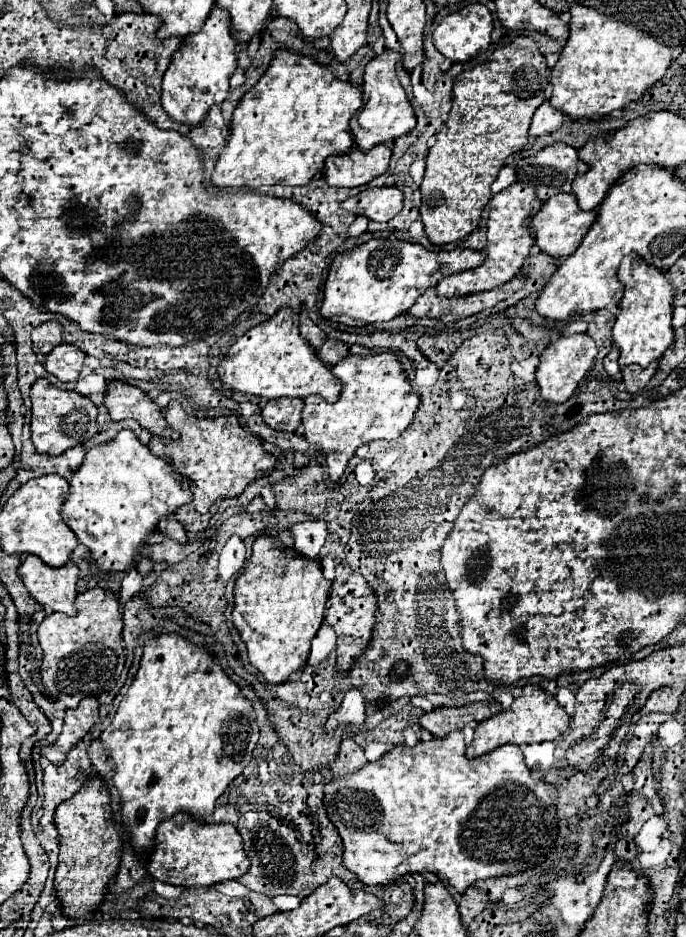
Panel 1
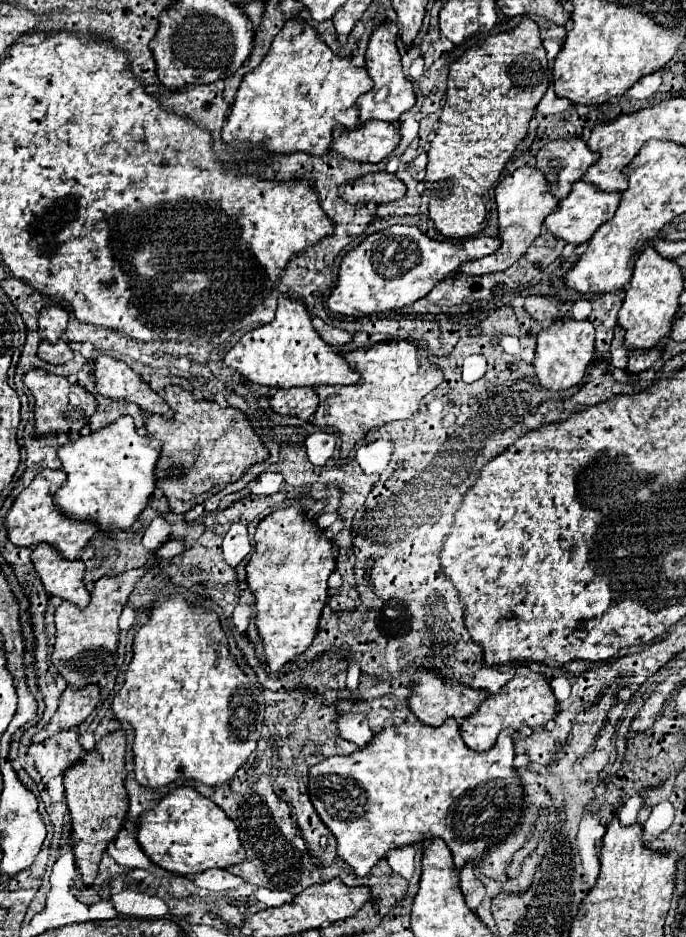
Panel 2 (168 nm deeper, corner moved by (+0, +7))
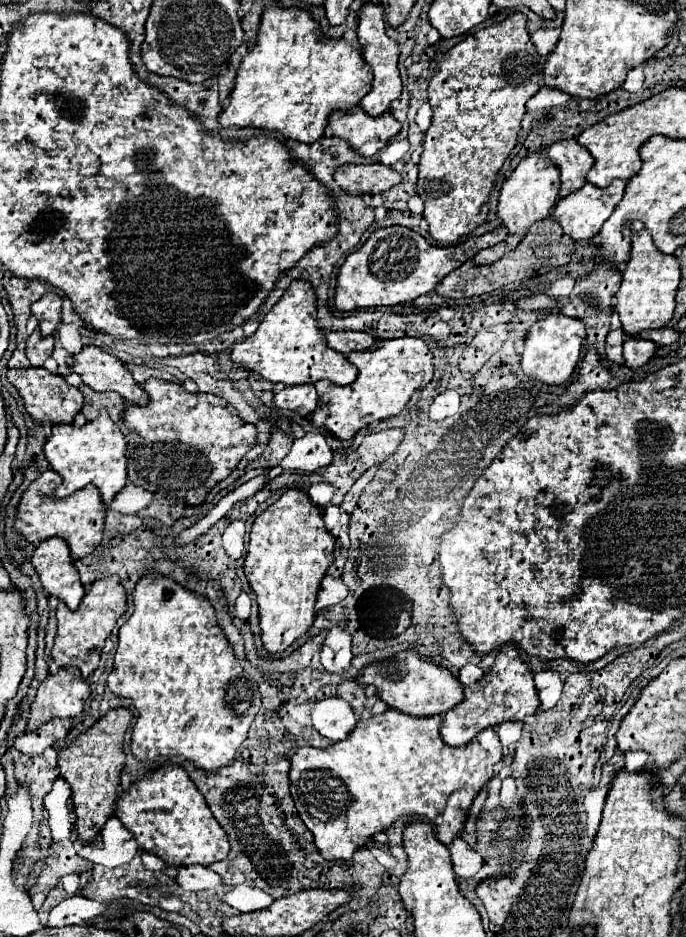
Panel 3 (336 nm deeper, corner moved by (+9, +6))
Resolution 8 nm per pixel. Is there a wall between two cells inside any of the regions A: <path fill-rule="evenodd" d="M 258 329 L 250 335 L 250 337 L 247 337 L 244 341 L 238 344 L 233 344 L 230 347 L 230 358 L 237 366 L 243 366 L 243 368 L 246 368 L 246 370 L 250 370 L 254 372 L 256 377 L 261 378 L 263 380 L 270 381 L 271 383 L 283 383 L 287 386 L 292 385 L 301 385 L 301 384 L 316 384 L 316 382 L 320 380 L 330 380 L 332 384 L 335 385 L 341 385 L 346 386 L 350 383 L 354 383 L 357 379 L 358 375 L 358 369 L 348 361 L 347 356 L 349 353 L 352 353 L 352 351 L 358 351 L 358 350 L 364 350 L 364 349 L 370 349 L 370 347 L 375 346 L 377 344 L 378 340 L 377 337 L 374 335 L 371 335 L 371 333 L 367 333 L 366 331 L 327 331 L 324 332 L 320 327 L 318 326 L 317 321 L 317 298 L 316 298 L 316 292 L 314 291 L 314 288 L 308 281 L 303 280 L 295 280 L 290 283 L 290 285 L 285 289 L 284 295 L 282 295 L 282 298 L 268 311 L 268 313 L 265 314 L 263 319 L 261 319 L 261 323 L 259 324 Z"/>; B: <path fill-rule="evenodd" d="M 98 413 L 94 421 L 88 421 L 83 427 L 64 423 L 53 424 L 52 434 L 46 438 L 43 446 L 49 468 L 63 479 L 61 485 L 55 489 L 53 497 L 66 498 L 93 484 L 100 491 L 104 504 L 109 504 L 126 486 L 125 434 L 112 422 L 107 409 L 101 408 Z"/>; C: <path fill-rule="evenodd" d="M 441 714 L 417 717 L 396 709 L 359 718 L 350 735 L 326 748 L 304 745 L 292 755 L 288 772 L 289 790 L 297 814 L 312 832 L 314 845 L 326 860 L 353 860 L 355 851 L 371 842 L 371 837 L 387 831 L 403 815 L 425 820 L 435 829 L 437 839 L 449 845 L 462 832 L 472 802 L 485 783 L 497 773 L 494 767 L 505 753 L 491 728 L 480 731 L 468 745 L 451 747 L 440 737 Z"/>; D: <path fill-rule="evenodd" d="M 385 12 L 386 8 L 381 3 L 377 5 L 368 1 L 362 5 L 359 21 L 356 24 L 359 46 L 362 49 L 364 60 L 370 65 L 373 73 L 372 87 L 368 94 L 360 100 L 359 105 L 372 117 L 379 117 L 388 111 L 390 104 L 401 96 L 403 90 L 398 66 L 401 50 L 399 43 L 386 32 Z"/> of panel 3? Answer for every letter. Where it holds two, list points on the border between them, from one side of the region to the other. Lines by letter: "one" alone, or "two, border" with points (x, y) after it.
A: two, border (325, 332), (325, 341), (335, 350), (347, 355)
B: one
C: one
D: one

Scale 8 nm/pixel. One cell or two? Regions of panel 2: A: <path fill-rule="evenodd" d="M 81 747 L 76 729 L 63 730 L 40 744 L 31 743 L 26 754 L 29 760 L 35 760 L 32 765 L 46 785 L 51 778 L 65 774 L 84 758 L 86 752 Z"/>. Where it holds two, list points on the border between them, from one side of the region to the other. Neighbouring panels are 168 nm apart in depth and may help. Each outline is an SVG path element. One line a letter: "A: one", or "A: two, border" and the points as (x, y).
A: one

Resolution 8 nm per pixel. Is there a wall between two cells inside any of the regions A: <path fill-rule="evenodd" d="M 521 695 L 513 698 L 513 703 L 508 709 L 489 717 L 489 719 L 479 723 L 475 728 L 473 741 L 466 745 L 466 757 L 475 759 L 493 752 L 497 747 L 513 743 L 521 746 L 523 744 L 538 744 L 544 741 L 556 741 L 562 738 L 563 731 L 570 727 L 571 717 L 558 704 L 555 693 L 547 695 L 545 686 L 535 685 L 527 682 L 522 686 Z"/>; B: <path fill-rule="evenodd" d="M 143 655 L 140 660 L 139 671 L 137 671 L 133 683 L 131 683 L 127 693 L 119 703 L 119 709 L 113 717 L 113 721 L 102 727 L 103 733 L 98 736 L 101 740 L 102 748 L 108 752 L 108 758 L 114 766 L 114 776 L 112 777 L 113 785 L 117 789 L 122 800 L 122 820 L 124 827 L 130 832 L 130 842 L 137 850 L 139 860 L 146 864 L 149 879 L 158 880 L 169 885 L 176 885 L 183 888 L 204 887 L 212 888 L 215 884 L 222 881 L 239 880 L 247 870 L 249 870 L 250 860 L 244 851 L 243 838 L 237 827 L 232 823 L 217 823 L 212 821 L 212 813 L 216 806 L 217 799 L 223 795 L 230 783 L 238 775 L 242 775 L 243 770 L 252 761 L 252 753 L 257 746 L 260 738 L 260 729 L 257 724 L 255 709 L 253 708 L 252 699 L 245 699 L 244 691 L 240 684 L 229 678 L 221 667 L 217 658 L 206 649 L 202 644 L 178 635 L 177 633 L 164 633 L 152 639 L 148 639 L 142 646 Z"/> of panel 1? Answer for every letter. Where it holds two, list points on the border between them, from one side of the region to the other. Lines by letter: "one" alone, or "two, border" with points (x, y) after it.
A: one
B: two, border (211, 821), (200, 822), (184, 811), (169, 816), (156, 828), (151, 852), (145, 863)

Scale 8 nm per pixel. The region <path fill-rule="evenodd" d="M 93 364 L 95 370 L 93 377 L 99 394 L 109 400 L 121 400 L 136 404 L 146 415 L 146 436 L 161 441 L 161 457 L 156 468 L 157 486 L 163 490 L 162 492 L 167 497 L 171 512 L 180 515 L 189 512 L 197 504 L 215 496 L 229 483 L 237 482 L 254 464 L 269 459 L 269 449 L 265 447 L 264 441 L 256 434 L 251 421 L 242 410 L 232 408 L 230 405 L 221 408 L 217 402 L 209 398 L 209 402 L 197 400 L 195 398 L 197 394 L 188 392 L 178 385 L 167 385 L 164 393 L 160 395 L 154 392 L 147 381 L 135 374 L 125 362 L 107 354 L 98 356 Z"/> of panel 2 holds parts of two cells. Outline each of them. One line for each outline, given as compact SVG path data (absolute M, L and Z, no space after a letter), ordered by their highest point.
M104 354L93 361L94 382L96 389L104 398L132 402L142 410L146 417L159 415L173 418L169 405L157 392L154 392L147 381L135 374L120 359Z
M167 385L163 392L162 398L171 408L173 418L146 417L145 434L161 441L157 486L167 497L171 512L180 515L189 512L229 483L237 482L254 464L269 459L269 449L242 410L230 405L221 408L209 398L209 402L197 400L197 394L178 385Z

